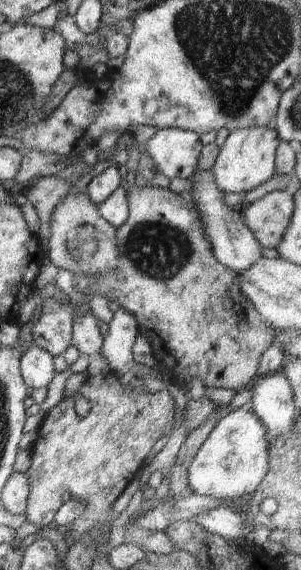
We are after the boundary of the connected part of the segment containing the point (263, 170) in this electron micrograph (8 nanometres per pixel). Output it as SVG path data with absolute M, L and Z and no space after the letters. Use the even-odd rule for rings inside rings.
M251 126L230 131L212 167L217 187L224 194L247 193L269 181L276 174L275 158L279 140L278 133L268 126Z

